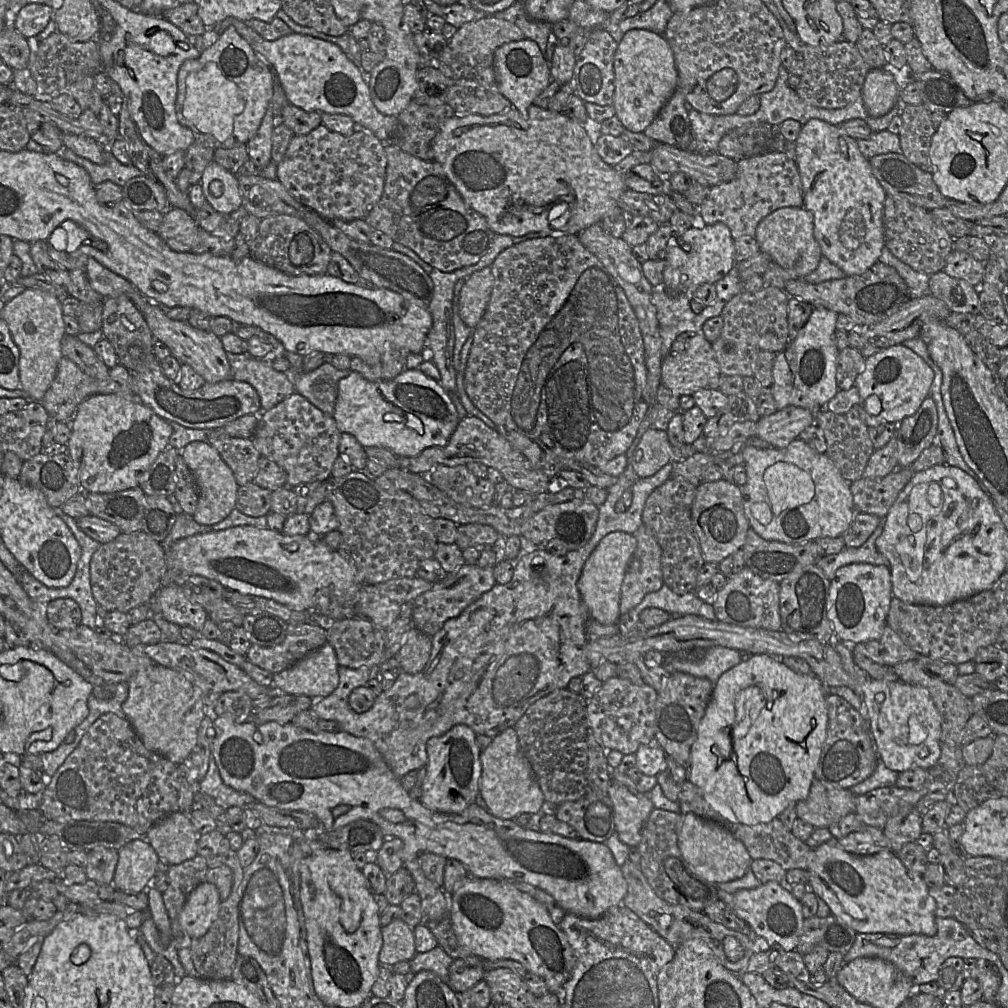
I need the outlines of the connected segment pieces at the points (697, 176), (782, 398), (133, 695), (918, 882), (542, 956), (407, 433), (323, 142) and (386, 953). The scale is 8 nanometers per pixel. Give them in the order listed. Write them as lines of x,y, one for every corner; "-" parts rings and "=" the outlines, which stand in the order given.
663,143
648,153
649,164
657,173
683,173
709,187
729,182
737,173
737,161
719,153
700,155
=
814,307
797,336
776,354
771,389
777,410
796,406
818,413
825,409
826,404
839,391
836,383
837,359
840,353
835,344
837,318
838,314
834,311
=
157,663
135,673
128,681
128,685
128,697
122,704
122,710
145,748
175,765
183,763
195,747
198,729
205,717
206,707
201,690
184,673
=
838,840
816,847
813,859
807,868
810,891
827,903
834,916
840,918
857,933
936,935
936,902
930,896
929,887
922,875
908,869
892,850
883,850
874,855
853,855
839,847
835,841
=
468,878
452,894
450,919
459,943
482,960
515,960
526,970
541,977
549,993
561,995
575,965
573,950
566,934
551,919
546,907
533,896
518,890
514,882
504,879
=
405,369
393,380
377,382
351,372
339,380
332,415
341,433
353,435
364,447
383,447
398,457
415,457
424,449
444,446
460,417
448,391
419,369
=
319,125
306,135
294,135
283,159
277,164
276,179
287,192
303,206
315,211
328,221
363,219
381,198
384,189
387,157
385,142
381,142
366,130
356,130
343,136
=
397,918
382,927
383,944
379,953
379,962
384,966
393,966
401,961
411,961
417,954
413,928

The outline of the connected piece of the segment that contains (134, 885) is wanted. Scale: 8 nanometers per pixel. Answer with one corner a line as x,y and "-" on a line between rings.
134,840
118,851
112,885
116,891
137,894
153,883
159,857
147,841

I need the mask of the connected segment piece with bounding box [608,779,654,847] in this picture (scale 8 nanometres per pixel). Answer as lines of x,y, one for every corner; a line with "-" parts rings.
611,779
608,796
613,804
615,831
619,839
630,847
637,847
644,824
654,809
649,793
634,795

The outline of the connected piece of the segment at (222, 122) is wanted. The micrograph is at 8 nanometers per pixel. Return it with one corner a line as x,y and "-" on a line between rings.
233,25
227,27
219,36
218,40
210,47
204,49
197,59
186,60
179,68
177,76
177,95
175,101
175,113
178,122
192,131
195,140
204,141
214,148
233,148
247,142
256,134
263,116
270,105
273,96
274,73
272,69
266,65
259,55
251,48
251,46
238,34

